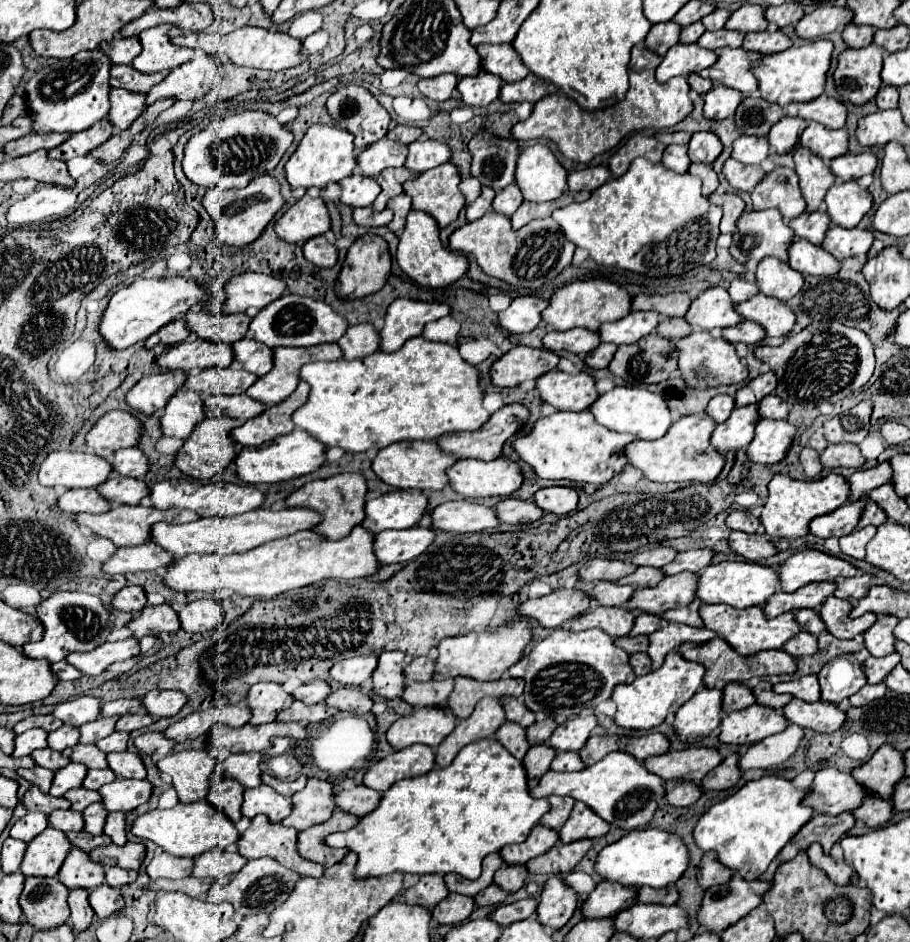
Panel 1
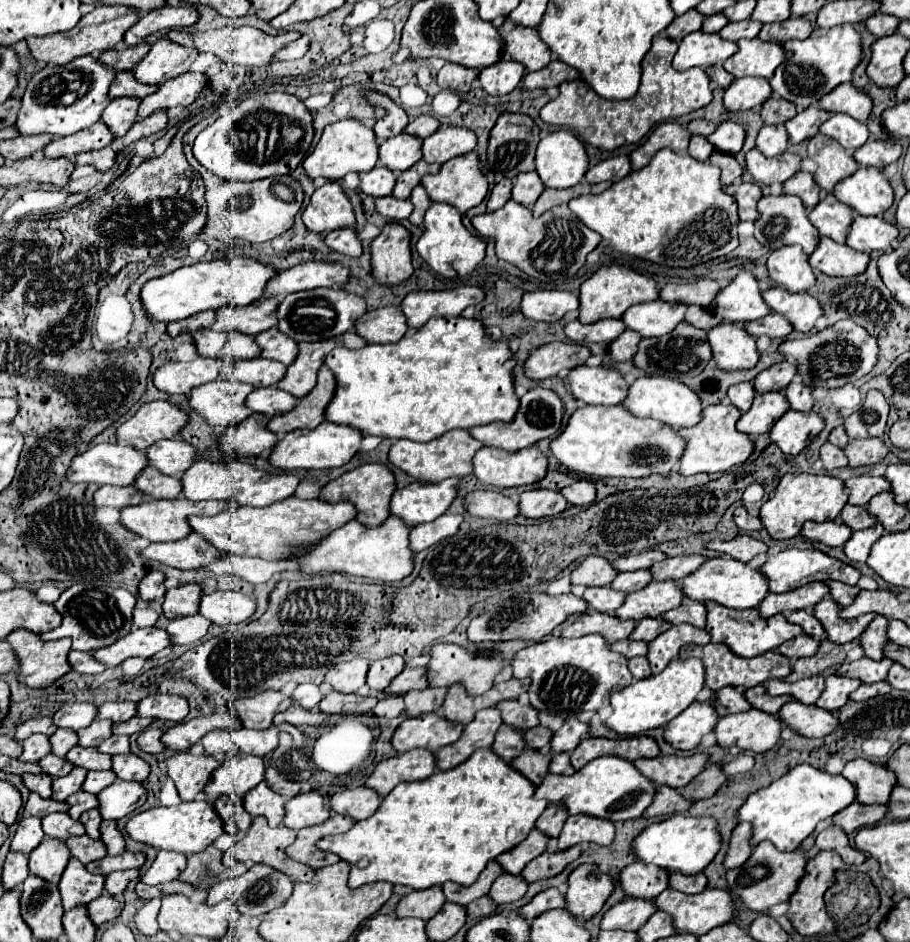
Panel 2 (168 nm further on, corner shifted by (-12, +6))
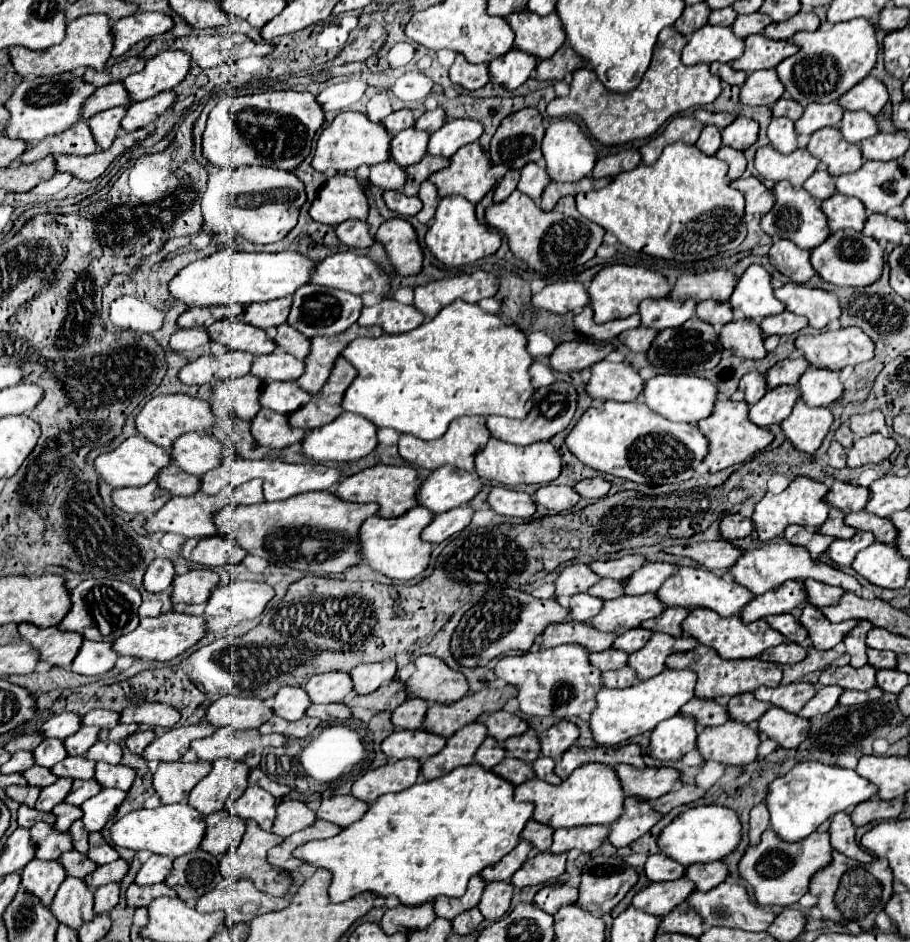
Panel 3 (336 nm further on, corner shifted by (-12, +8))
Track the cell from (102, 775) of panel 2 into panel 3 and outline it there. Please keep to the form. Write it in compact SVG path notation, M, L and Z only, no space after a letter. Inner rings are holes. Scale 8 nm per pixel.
M77 779L77 781L73 781L73 787L71 787L69 795L65 797L65 803L79 807L83 801L97 795L99 791L101 791L101 785L95 779L89 779L89 781L79 781Z

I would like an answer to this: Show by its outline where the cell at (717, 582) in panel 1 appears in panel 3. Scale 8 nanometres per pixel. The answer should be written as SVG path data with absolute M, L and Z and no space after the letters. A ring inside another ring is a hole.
M679 567L677 573L673 573L669 579L665 579L665 583L657 589L655 595L657 595L657 599L661 599L661 603L665 607L683 607L687 611L693 611L695 607L703 607L703 609L715 611L721 617L739 615L741 609L753 597L751 591L747 591L745 587L739 587L733 581L727 583L725 579L721 579L715 573L701 569L701 567Z

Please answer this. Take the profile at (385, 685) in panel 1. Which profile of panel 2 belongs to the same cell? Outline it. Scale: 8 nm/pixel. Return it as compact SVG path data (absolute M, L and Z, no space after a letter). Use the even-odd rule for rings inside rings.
M391 655L389 659L379 659L373 661L367 673L367 685L373 691L383 691L385 685L389 685L389 681L393 681L393 677L397 677L405 667L405 659L401 655Z

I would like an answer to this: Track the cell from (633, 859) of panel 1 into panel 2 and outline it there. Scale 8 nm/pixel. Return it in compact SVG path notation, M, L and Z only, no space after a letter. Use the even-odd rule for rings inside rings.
M673 815L665 821L651 823L645 827L631 845L633 855L643 861L657 865L665 871L679 871L683 875L697 875L701 873L711 859L719 851L719 833L717 833L717 821L711 817L683 817Z

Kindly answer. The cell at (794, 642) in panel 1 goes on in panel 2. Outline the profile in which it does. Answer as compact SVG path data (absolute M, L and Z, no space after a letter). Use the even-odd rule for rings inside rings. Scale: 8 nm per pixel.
M803 633L803 635L793 637L791 641L785 641L777 651L787 655L789 659L799 659L799 657L815 655L817 649L819 649L819 641L813 637L805 637L805 633Z

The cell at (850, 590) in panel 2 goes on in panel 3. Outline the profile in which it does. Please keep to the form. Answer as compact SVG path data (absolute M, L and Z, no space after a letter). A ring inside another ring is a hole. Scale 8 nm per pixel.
M805 579L803 581L803 587L805 587L805 593L807 593L807 603L809 605L815 605L819 609L837 603L839 597L843 595L841 587L825 585L825 583L819 583L815 579Z

